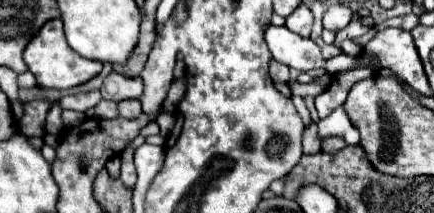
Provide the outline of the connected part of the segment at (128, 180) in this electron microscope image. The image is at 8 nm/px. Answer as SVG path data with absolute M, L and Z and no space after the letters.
M127 149L121 153L121 159L123 159L123 165L121 165L121 181L127 189L133 189L135 187L135 181L137 181L137 173L135 173L135 165L133 165L133 149Z

